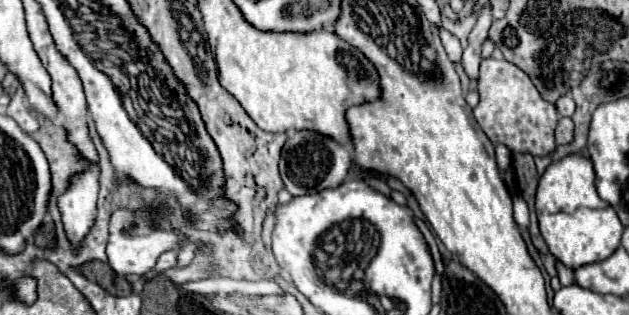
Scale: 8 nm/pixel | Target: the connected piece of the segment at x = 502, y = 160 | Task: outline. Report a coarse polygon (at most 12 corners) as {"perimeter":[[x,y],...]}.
{"perimeter":[[496,143],[496,161],[500,171],[508,167],[512,153]]}

